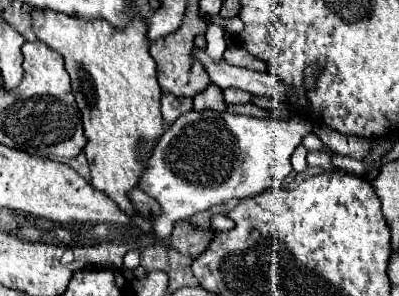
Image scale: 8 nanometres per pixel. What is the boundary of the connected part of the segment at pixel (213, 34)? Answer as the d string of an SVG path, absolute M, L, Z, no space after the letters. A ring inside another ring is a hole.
M211 23L209 29L207 29L207 33L205 33L205 37L207 37L207 49L205 49L207 55L209 55L213 61L221 61L221 59L223 59L223 51L227 49L225 31L223 31L219 25Z

